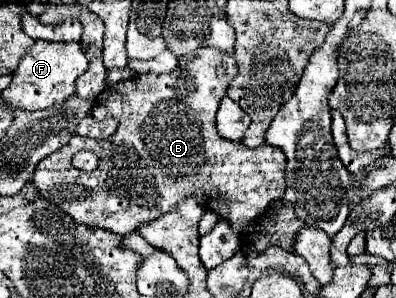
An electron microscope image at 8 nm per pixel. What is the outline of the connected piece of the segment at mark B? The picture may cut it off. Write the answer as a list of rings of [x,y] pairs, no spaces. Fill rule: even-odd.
[[[198,49],[192,53],[192,57],[180,57],[178,67],[180,69],[168,75],[144,73],[132,81],[120,81],[112,87],[106,87],[98,95],[92,113],[96,117],[118,117],[118,129],[108,139],[88,139],[74,135],[68,145],[40,161],[32,179],[40,195],[68,213],[76,223],[108,229],[118,235],[130,235],[138,225],[164,215],[188,195],[196,197],[202,209],[214,211],[226,221],[232,221],[232,229],[240,233],[240,229],[258,217],[272,201],[282,199],[286,191],[284,151],[268,143],[250,149],[242,141],[228,141],[220,137],[216,129],[218,105],[226,95],[226,87],[236,75],[236,61],[232,61],[232,53]],[[82,149],[94,151],[100,159],[98,167],[90,173],[72,165],[72,157]]]

